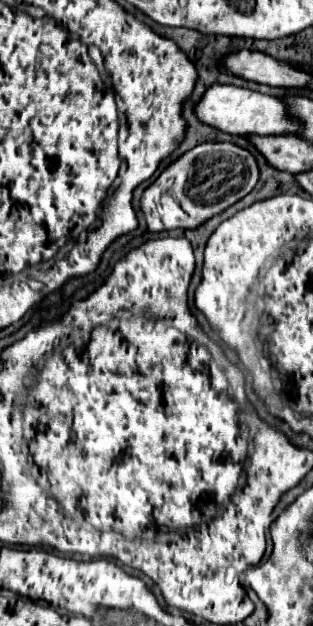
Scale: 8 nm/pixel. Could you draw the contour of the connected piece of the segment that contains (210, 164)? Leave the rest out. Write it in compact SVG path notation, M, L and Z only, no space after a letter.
M230 142L200 144L176 162L172 162L158 180L142 194L142 212L148 222L148 230L162 232L174 228L198 228L212 216L224 212L228 206L242 200L254 190L260 180L256 158L246 148Z

